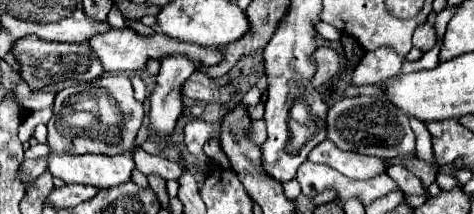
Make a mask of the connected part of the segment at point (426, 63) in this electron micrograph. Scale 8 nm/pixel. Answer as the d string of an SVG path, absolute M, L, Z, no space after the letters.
M438 45L434 47L434 49L430 49L428 53L424 53L422 55L422 59L418 59L418 61L414 61L414 63L410 63L410 61L404 61L404 67L402 67L402 71L400 73L410 73L410 71L420 71L420 69L432 69L432 67L436 67L440 61L438 61Z

